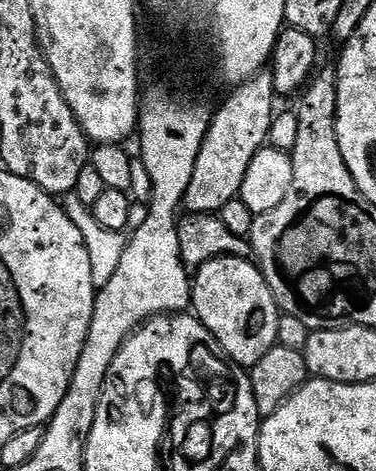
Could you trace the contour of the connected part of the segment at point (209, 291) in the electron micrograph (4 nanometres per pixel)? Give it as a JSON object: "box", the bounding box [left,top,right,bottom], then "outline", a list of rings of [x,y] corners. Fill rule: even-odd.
{"box":[190,257,281,367],"outline":[[[218,257],[205,263],[194,274],[191,287],[190,308],[199,322],[217,339],[223,348],[223,353],[237,365],[250,367],[277,344],[277,323],[281,316],[279,304],[275,302],[269,283],[263,278],[263,273],[254,260],[246,261],[236,257]]]}

